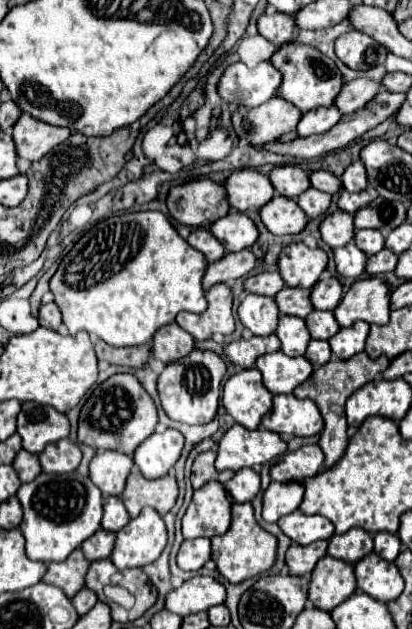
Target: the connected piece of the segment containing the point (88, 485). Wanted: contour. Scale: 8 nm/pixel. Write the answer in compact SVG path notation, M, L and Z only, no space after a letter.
M40 473L32 483L20 485L16 497L24 507L20 531L26 537L26 555L34 561L64 561L76 547L80 547L82 541L100 529L102 493L90 477L82 477L78 473Z

